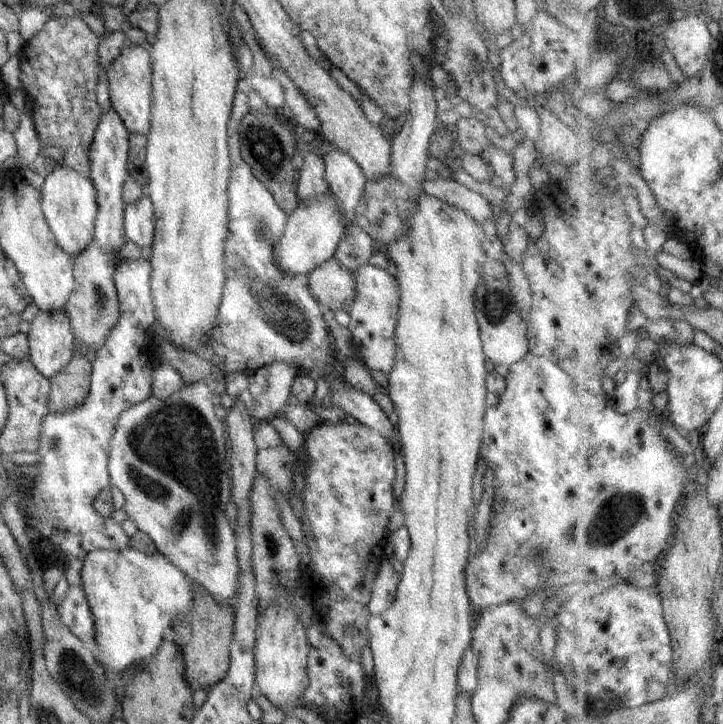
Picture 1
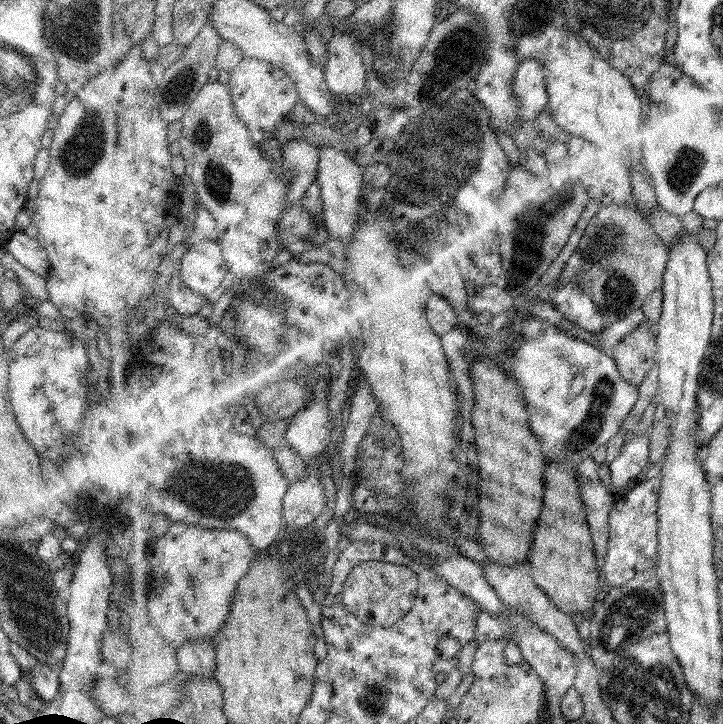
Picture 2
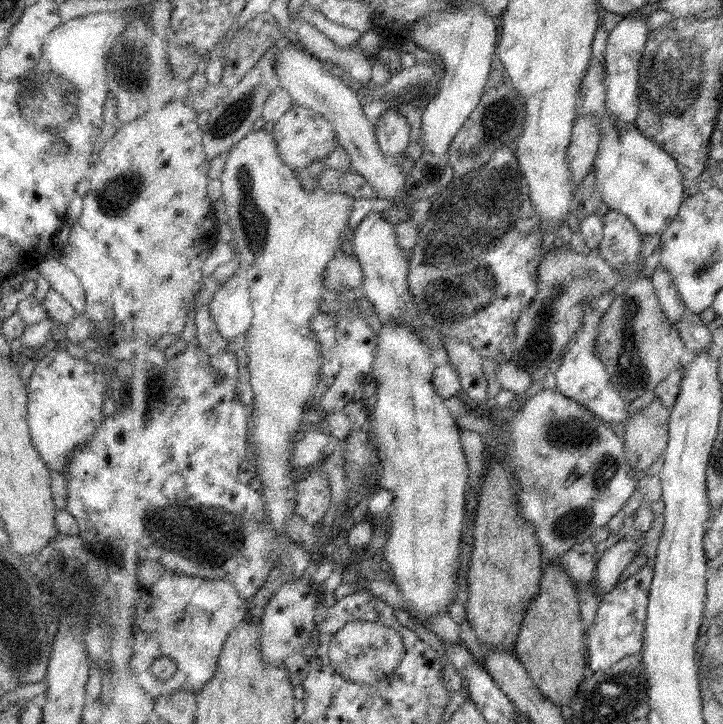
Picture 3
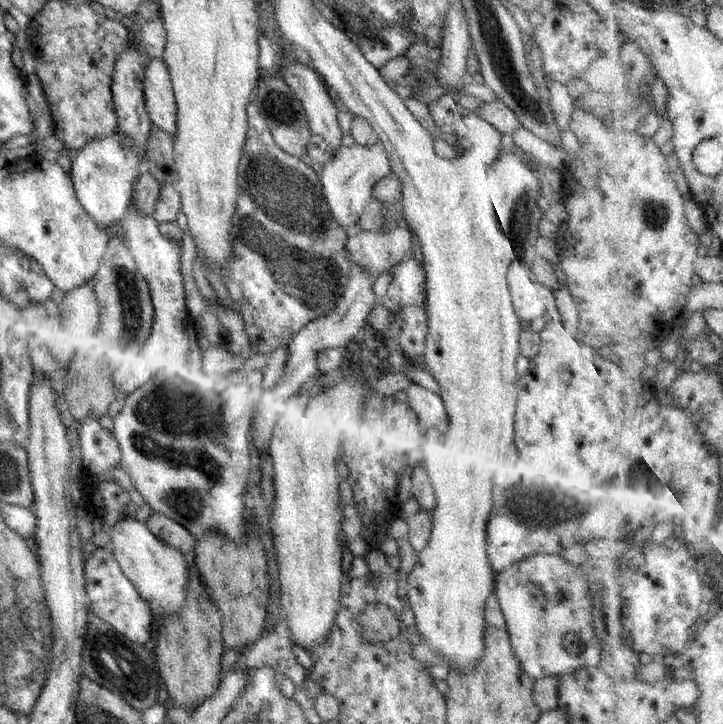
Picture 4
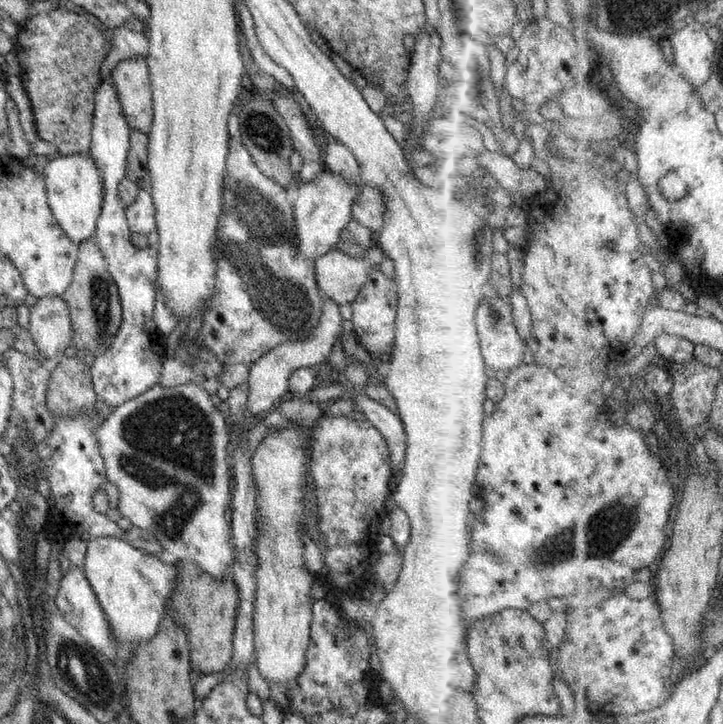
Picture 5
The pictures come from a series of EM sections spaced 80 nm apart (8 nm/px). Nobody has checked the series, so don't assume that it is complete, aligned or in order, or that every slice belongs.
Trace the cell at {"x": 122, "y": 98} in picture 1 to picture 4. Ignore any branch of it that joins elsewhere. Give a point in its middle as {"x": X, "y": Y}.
{"x": 158, "y": 102}

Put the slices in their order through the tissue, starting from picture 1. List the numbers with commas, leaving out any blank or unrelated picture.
1, 5, 4, 3, 2

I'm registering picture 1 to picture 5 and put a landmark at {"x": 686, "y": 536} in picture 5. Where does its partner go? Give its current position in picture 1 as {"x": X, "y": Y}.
{"x": 686, "y": 528}

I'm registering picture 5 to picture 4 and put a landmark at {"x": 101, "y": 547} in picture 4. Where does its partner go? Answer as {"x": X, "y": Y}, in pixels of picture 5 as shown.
{"x": 74, "y": 559}

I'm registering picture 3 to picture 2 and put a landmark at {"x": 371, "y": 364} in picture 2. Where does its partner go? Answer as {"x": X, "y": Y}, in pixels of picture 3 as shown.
{"x": 378, "y": 425}

